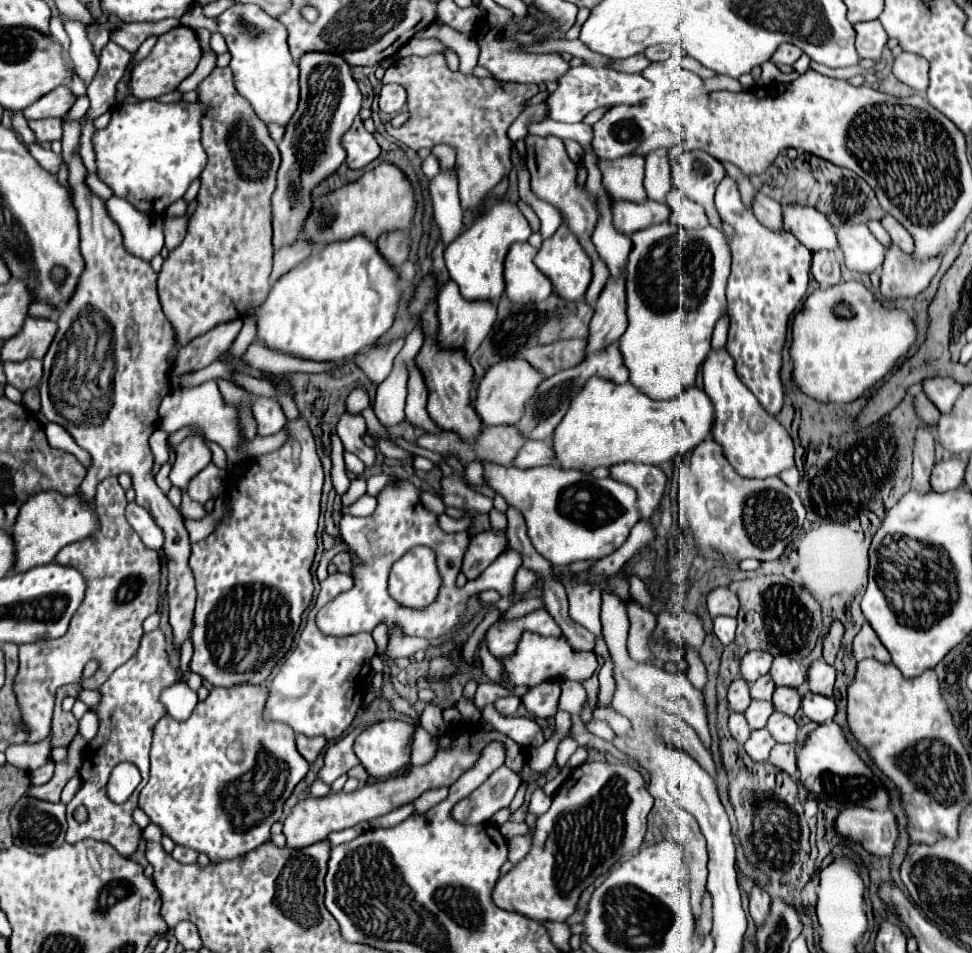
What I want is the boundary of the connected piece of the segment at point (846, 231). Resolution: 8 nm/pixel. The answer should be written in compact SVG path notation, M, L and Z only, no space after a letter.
M842 225L836 229L836 235L840 237L840 257L848 269L872 273L882 267L888 249L866 225Z

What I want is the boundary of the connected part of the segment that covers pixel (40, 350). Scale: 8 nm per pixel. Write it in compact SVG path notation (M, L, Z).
M28 317L22 331L10 337L2 349L2 361L24 361L28 357L42 359L58 331L56 321Z

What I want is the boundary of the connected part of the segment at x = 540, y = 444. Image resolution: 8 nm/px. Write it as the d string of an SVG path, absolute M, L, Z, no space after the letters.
M532 439L526 441L526 445L518 453L518 459L514 461L514 465L520 469L554 465L554 463L556 463L556 453L552 441L532 441Z

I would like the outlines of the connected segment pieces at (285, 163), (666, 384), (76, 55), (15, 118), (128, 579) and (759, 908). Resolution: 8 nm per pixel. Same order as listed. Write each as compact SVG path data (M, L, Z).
M308 53L298 65L300 103L286 127L284 139L278 143L282 165L278 169L278 187L272 195L272 243L276 251L298 241L312 211L312 191L346 161L342 137L352 127L362 103L362 93L352 77L352 69L342 57L332 53Z
M664 221L660 225L652 225L648 229L642 229L642 231L634 233L630 239L632 239L632 251L630 251L630 259L628 259L628 265L626 265L626 295L628 295L628 311L626 313L628 313L628 329L620 337L620 353L624 357L626 369L630 371L630 383L632 385L636 385L640 391L650 395L652 399L674 399L686 387L694 385L698 365L706 359L706 355L710 351L710 341L712 341L714 325L722 317L722 313L727 311L725 292L726 279L730 275L730 249L728 249L722 233L718 229L714 229L712 225L708 229L700 229L700 231L684 231L678 225L672 225L670 221Z
M66 19L64 29L70 37L70 61L74 65L74 71L86 85L90 85L100 61L92 47L92 41L88 39L88 25L78 19Z
M12 113L12 127L14 127L14 131L24 139L26 145L34 143L34 133L28 129L28 123L26 123L26 119L22 117L22 113Z
M108 477L108 481L98 485L94 505L100 517L100 531L88 537L88 541L78 541L60 549L56 555L60 565L72 565L88 577L84 603L76 611L76 617L72 617L72 625L64 637L20 645L20 669L14 681L14 693L22 713L22 723L28 729L26 743L30 745L44 741L50 735L56 689L64 683L86 685L82 675L84 665L90 659L100 659L102 667L88 679L88 689L98 689L114 669L136 655L144 635L142 623L148 615L158 611L160 605L160 553L146 547L138 533L128 525L124 517L124 489L116 477Z
M756 883L750 893L750 915L756 925L764 923L768 907L770 907L770 895L766 891L762 891L762 887Z

